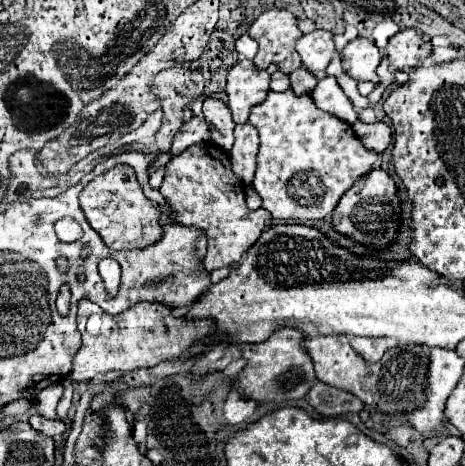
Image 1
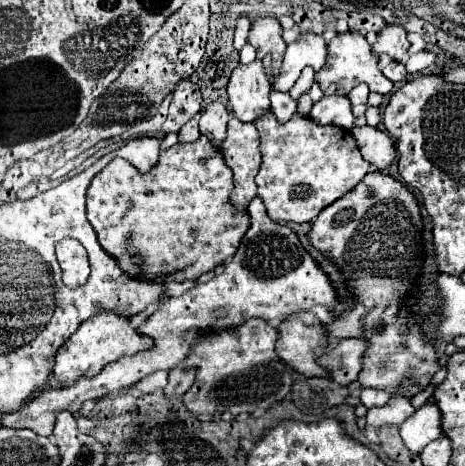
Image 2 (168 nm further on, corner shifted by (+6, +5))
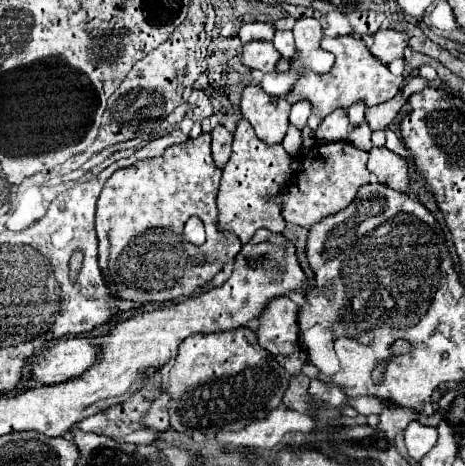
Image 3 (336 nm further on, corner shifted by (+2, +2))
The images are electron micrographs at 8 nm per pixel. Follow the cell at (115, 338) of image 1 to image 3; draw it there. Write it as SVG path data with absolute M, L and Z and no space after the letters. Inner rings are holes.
M68 338L44 348L36 356L30 376L40 384L60 384L80 376L86 368L90 368L96 356L96 346L90 344L90 338Z

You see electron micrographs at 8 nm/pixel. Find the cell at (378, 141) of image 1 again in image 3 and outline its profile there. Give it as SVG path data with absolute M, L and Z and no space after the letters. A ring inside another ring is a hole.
M372 148L368 170L378 178L380 184L386 184L392 190L410 194L410 174L408 174L408 162L390 152L388 148Z

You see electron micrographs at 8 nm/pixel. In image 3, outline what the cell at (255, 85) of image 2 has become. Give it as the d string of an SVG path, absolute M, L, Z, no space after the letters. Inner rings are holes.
M248 86L242 94L242 116L252 124L256 136L266 144L280 144L288 130L288 116L290 116L290 104L284 98L266 96L258 86Z

